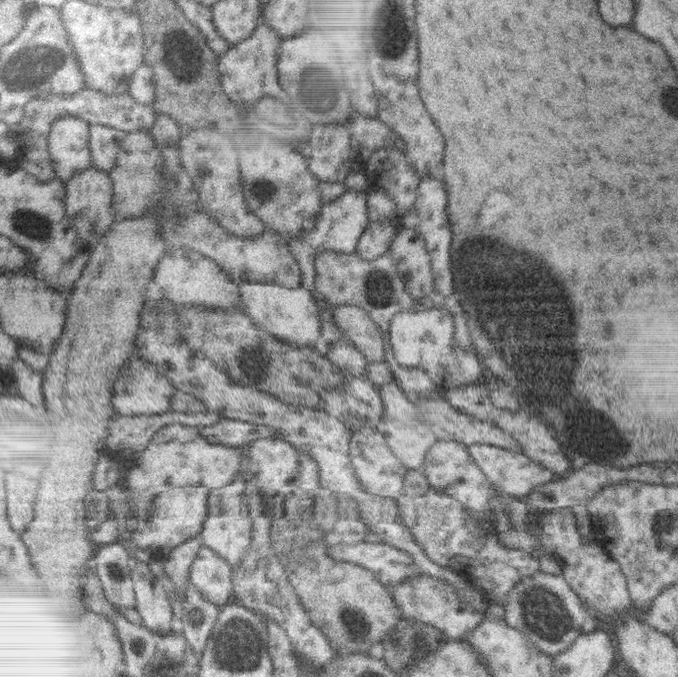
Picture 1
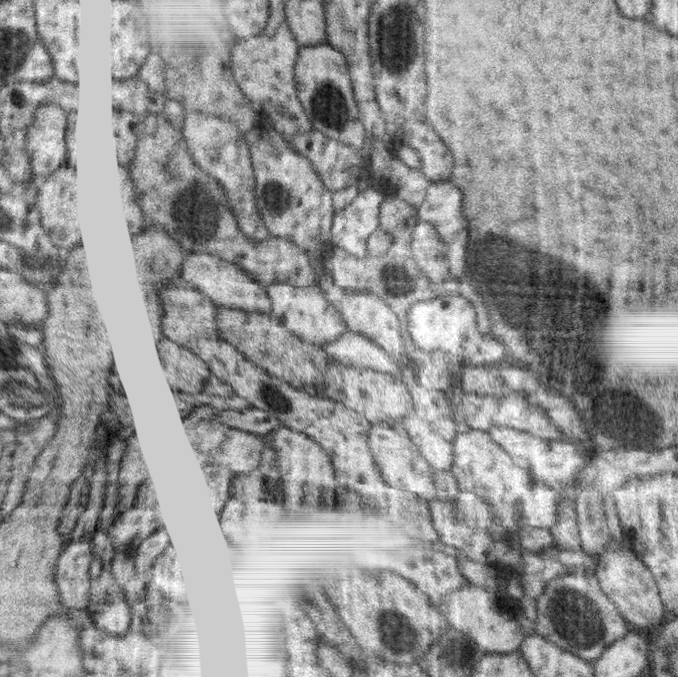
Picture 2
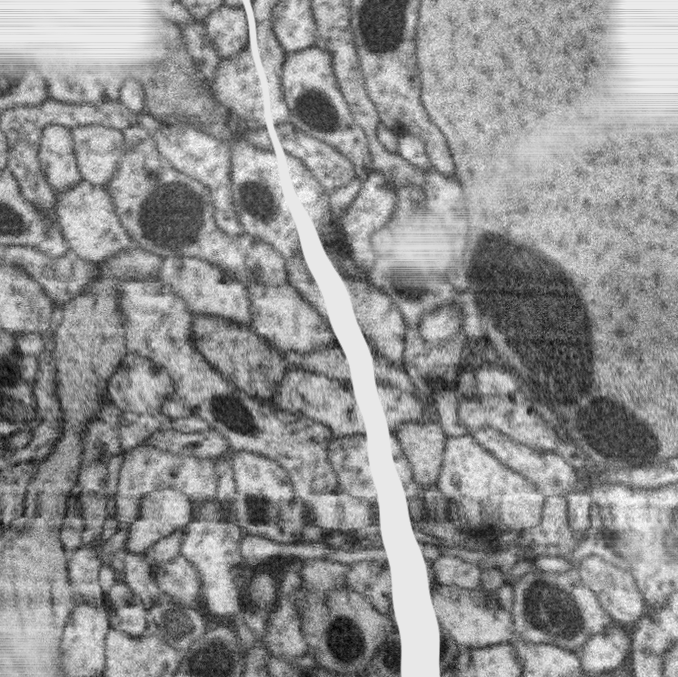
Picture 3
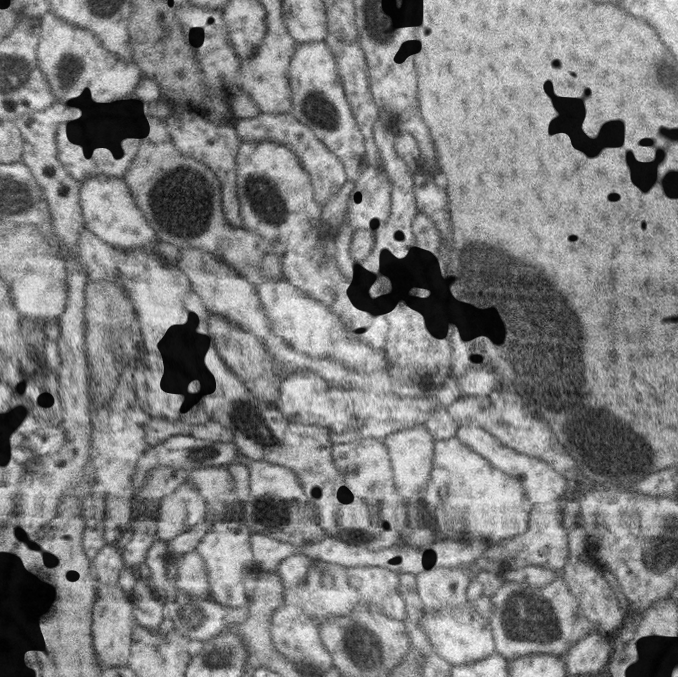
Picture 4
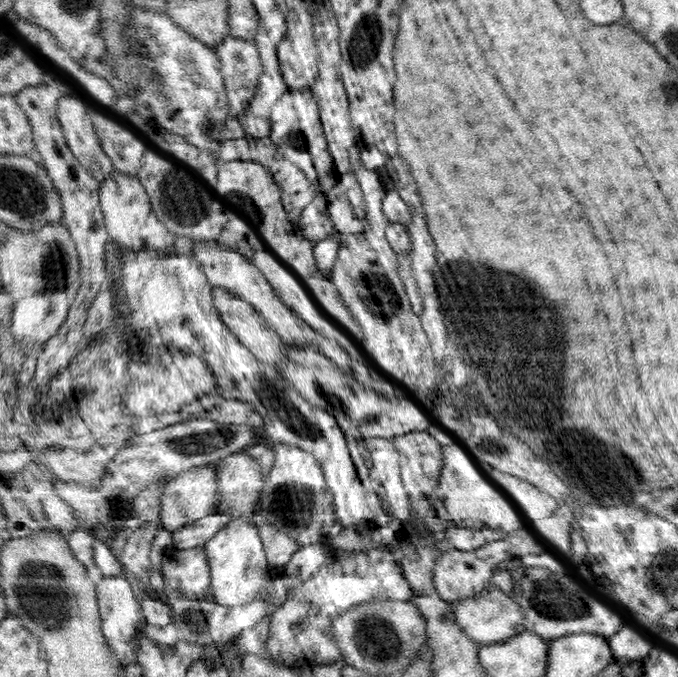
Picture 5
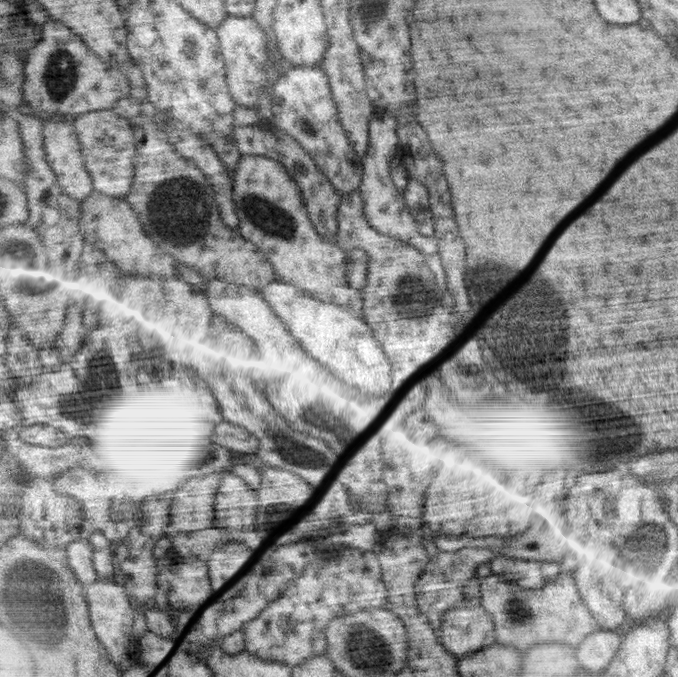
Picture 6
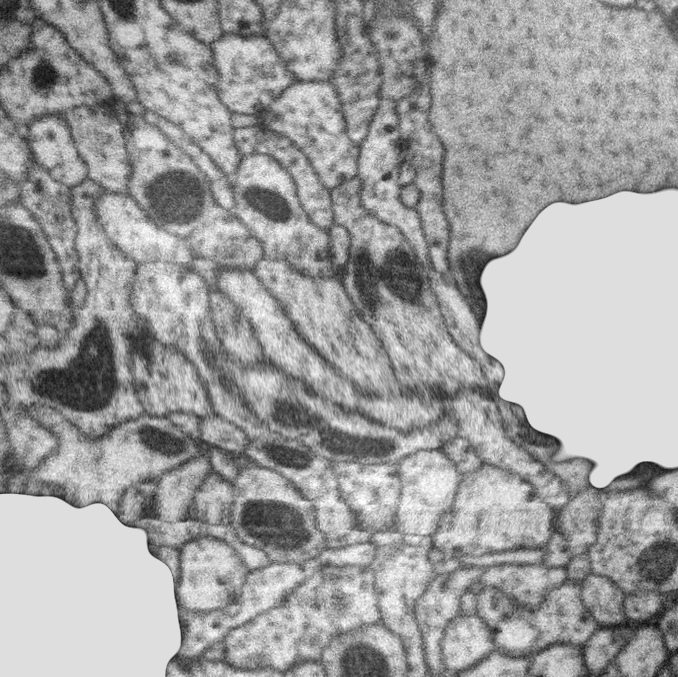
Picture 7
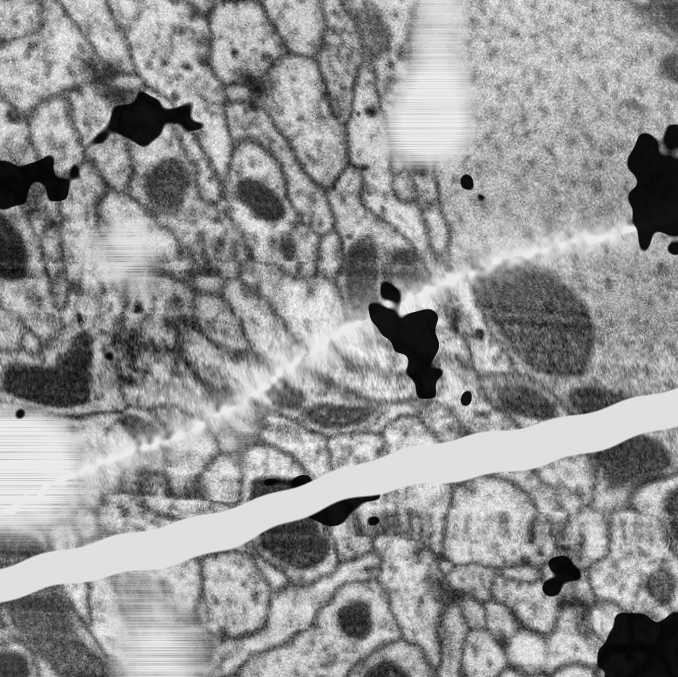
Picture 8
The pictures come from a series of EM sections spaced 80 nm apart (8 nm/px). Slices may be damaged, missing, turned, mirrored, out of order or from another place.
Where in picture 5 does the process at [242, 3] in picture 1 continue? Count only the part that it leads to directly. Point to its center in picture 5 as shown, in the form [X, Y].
[243, 65]

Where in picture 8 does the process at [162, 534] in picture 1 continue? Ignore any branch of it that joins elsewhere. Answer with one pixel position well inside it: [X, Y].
[185, 464]

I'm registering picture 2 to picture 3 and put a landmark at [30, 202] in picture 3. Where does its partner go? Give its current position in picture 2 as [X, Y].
[10, 191]

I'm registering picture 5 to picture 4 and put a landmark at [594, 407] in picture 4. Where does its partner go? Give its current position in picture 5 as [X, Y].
[573, 426]

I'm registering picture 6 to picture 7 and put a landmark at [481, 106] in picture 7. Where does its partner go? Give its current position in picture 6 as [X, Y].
[472, 112]

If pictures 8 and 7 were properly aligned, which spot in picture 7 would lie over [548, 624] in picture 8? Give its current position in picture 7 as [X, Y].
[535, 606]

